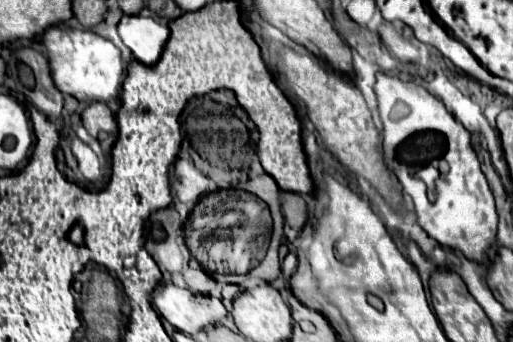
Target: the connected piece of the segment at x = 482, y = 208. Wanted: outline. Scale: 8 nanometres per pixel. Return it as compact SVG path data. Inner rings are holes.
M377 72L373 88L383 122L383 162L399 180L405 194L411 196L419 226L439 244L457 248L467 258L483 262L485 250L497 234L497 214L493 194L471 146L471 134L455 120L437 96L411 80L403 82L393 74ZM425 166L439 170L439 180L435 182L435 202L429 202L425 184L413 178L413 174Z

